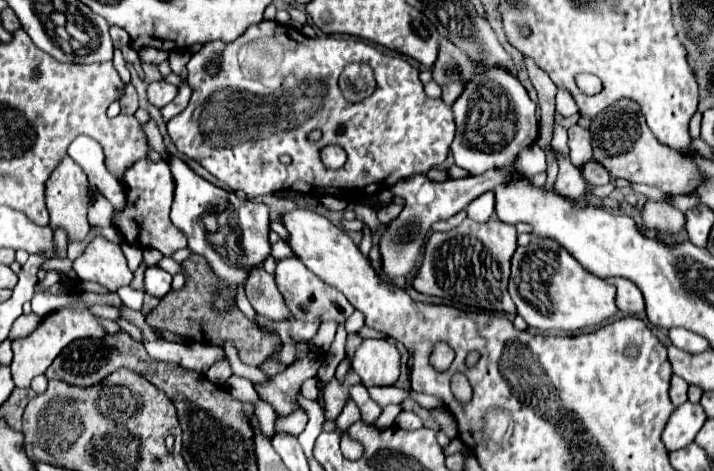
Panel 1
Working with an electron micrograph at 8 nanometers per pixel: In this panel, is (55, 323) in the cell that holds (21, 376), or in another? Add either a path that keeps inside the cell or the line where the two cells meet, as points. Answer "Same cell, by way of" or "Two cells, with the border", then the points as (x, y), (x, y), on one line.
Same cell, by way of (48, 344)

